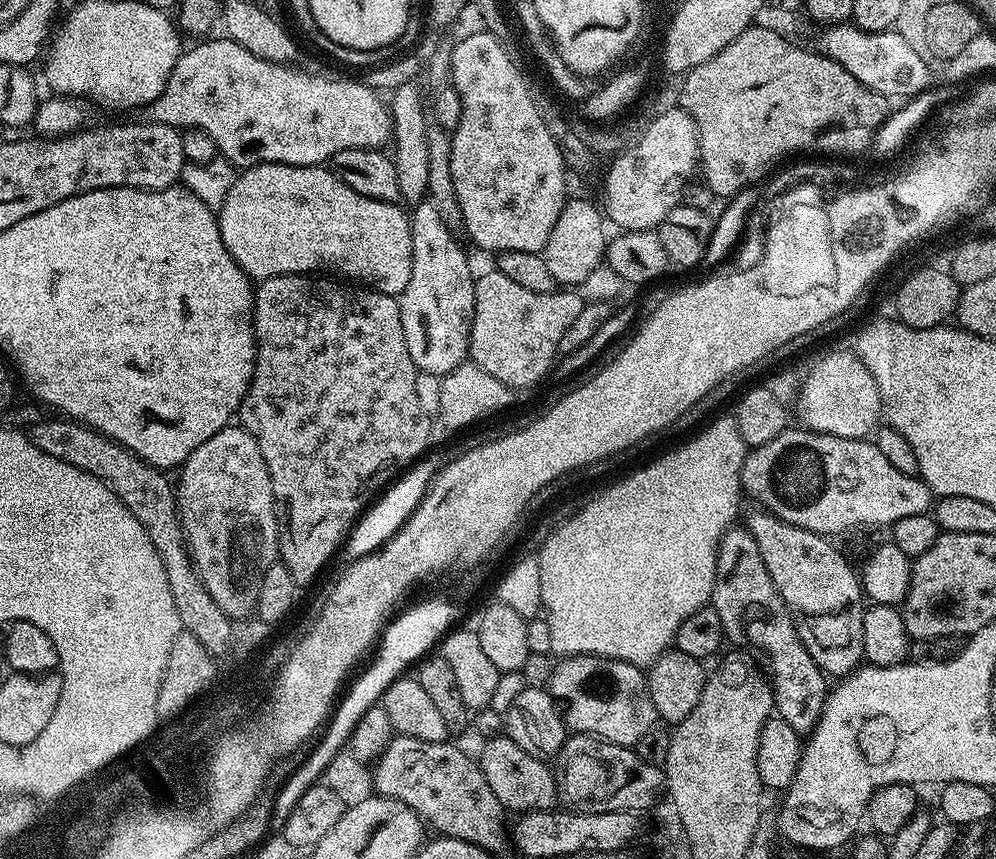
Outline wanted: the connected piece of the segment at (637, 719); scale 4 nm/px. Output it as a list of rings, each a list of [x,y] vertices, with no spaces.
[[[566,656],[559,662],[552,670],[550,693],[563,705],[564,722],[573,733],[634,746],[642,734],[657,727],[648,677],[636,665],[605,656]]]

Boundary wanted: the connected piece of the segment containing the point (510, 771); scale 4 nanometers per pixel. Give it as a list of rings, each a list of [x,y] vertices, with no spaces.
[[[507,734],[494,736],[484,745],[484,753],[478,756],[478,763],[486,774],[486,782],[490,782],[490,790],[494,790],[494,798],[498,798],[505,809],[512,811],[513,808],[516,814],[523,814],[547,812],[557,807],[558,780],[543,759],[522,750]]]

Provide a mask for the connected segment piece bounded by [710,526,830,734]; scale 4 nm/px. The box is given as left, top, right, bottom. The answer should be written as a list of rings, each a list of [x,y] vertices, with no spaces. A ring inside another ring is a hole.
[[[733,526],[722,538],[716,559],[716,585],[710,604],[729,637],[739,634],[740,620],[748,620],[744,632],[749,642],[768,655],[766,668],[770,673],[774,708],[779,719],[790,722],[796,732],[811,733],[820,721],[828,700],[830,680],[800,641],[796,624],[789,616],[783,598],[778,594],[770,574],[766,574],[766,562],[762,562],[762,554],[758,554],[758,542],[754,542],[747,527]]]

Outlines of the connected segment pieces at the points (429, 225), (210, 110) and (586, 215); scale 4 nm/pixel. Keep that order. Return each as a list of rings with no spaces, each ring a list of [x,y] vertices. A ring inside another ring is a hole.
[[[429,202],[417,204],[411,209],[410,219],[412,221],[412,269],[410,270],[410,283],[407,284],[404,293],[399,296],[400,313],[402,314],[402,334],[406,334],[406,350],[410,350],[410,358],[414,362],[417,372],[434,374],[438,377],[448,376],[456,367],[469,359],[468,347],[470,346],[470,334],[474,322],[474,310],[476,309],[476,280],[472,276],[472,268],[468,265],[468,256],[464,253],[462,245],[456,241],[457,233],[447,228],[442,222],[442,217],[435,210],[435,206]]]
[[[204,38],[196,44],[192,49],[181,51],[180,56],[176,60],[174,70],[170,74],[170,78],[166,82],[166,86],[162,90],[162,94],[158,94],[158,98],[146,109],[147,119],[154,124],[165,124],[171,128],[185,129],[197,128],[206,134],[210,134],[210,138],[214,138],[217,153],[223,159],[232,163],[232,167],[237,170],[245,168],[253,168],[259,164],[289,164],[290,166],[314,166],[315,164],[324,166],[331,161],[334,154],[338,154],[338,150],[354,150],[355,148],[378,148],[383,149],[384,143],[394,136],[392,127],[392,113],[389,105],[380,101],[381,93],[375,88],[368,87],[367,83],[356,80],[331,80],[328,76],[315,76],[312,72],[303,72],[297,66],[289,66],[286,64],[275,64],[274,62],[266,62],[266,58],[258,58],[258,54],[250,54],[250,50],[246,50],[242,46],[238,46],[238,42],[221,38],[221,40],[212,40],[213,38]]]
[[[569,198],[564,204],[562,214],[558,214],[558,222],[554,222],[554,230],[550,230],[550,238],[546,238],[546,246],[542,253],[557,285],[580,286],[586,278],[590,278],[590,274],[594,274],[605,263],[606,216],[597,205],[596,208],[588,200]]]

